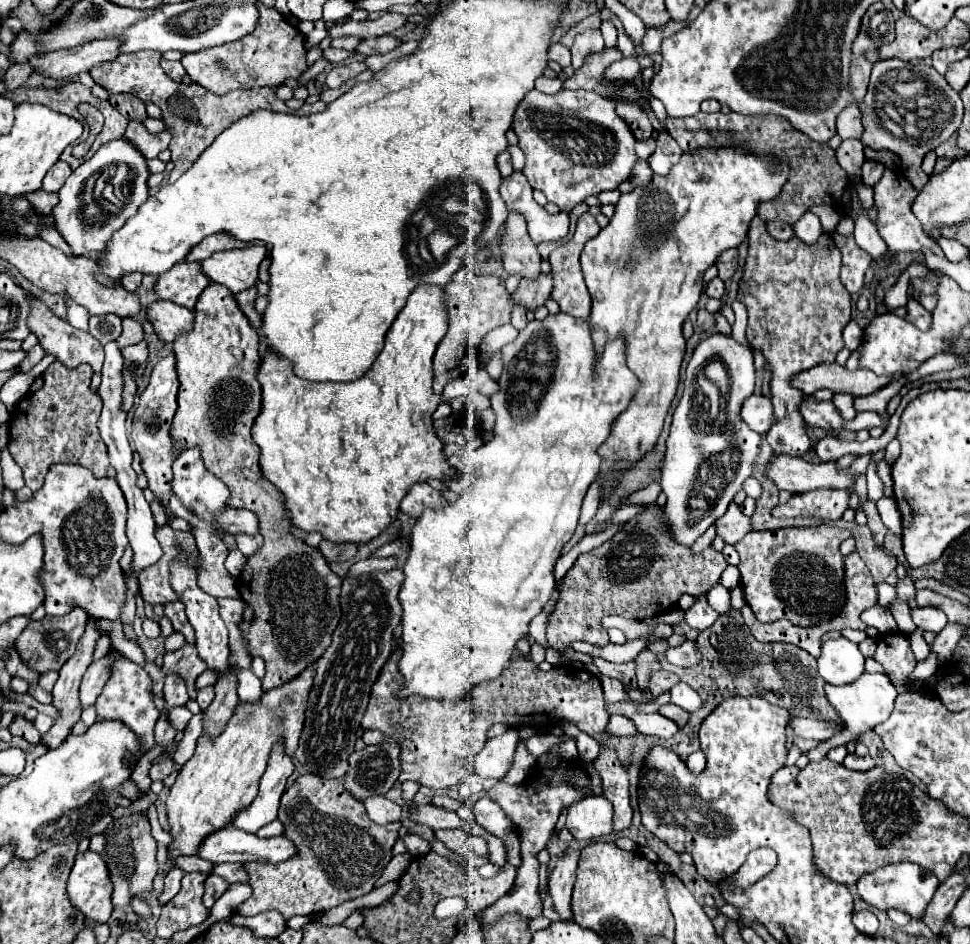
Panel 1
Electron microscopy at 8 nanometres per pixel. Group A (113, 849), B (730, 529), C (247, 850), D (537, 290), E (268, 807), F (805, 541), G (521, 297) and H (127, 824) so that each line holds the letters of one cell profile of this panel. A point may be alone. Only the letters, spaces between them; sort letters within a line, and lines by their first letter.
A H
B
C
D G
E
F

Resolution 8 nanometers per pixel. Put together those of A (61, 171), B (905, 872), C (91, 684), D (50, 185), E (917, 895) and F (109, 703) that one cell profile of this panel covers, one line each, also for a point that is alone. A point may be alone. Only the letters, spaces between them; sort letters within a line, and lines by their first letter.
A D
B E
C
F

